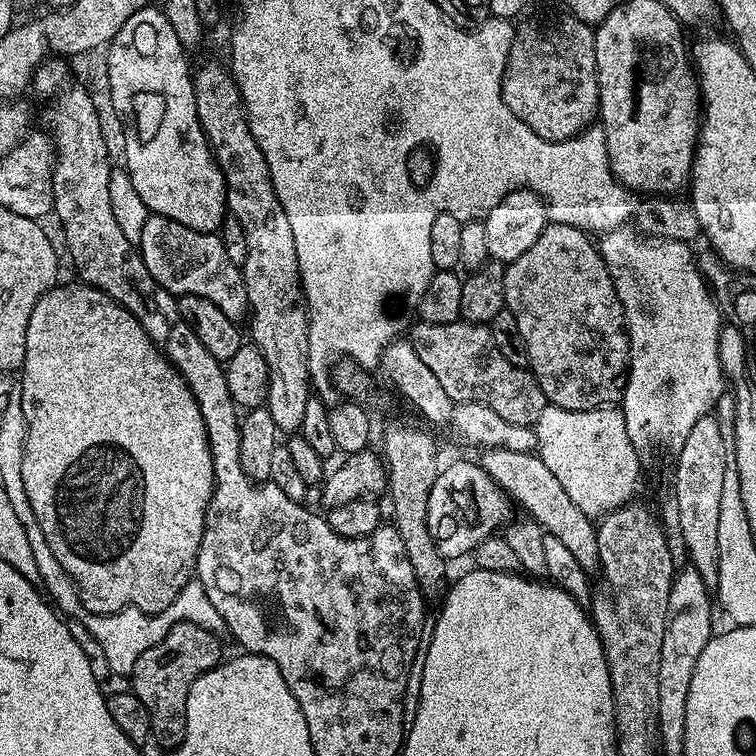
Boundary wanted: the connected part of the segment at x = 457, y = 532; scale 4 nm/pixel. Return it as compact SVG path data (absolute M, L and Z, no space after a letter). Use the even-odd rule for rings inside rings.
M460 460L457 464L441 467L440 476L430 490L430 506L426 510L426 522L434 538L434 546L445 561L453 562L459 556L467 557L487 536L505 527L508 515L514 509L508 493L489 478L479 463Z

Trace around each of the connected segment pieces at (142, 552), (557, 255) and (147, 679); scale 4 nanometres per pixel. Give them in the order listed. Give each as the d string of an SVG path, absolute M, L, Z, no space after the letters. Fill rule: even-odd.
M83 282L75 283L64 285L61 283L59 286L53 286L48 291L42 293L36 300L34 310L30 314L30 326L26 326L26 358L24 359L24 367L18 376L18 379L20 379L18 381L20 405L22 406L22 414L26 414L26 426L28 427L24 457L22 458L22 486L26 486L26 498L30 498L30 507L34 510L34 518L38 518L38 526L42 530L46 542L50 546L50 550L54 550L54 558L58 558L58 562L62 562L62 570L66 570L66 574L70 574L70 578L76 583L76 589L80 591L80 602L84 609L99 616L105 616L111 612L121 612L123 608L131 607L141 608L143 612L161 612L166 610L166 606L170 606L170 602L174 602L174 598L178 598L182 586L186 586L186 582L193 580L196 575L198 546L202 546L202 530L204 529L206 510L216 485L214 462L210 454L210 446L208 445L208 431L190 386L182 379L176 367L168 361L168 357L148 337L146 330L138 322L138 318L134 318L134 314L130 314L130 310L126 310L114 298L107 296L105 292L99 292L98 289L92 288Z
M549 223L544 233L522 254L522 258L514 258L512 263L504 269L504 307L514 314L514 322L518 322L518 334L522 334L522 342L526 346L528 355L528 368L536 377L538 386L542 386L542 394L547 398L549 405L571 412L585 412L605 406L616 406L621 403L624 392L625 375L628 371L628 332L624 323L623 302L619 300L614 282L608 268L604 265L604 258L600 255L600 249L594 243L589 233L581 228L566 226L565 224Z
M178 622L172 627L170 634L166 634L166 638L158 642L158 646L150 646L150 650L146 650L146 654L142 654L138 662L134 662L130 691L138 698L138 702L142 702L142 706L146 706L146 714L150 714L152 736L165 750L177 748L186 734L186 698L190 694L190 686L194 686L197 678L212 668L217 668L222 662L225 653L223 654L224 648L220 645L220 639L217 633L202 626L194 626L194 622Z

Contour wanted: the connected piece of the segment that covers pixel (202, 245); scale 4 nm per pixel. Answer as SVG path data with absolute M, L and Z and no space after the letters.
M155 214L140 228L138 251L146 262L146 270L158 283L179 298L197 296L210 298L226 318L237 322L248 316L248 295L241 265L230 262L230 254L226 254L226 246L214 232L199 232L182 226L182 222L174 222L165 216Z

